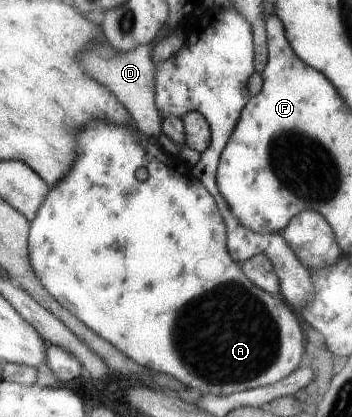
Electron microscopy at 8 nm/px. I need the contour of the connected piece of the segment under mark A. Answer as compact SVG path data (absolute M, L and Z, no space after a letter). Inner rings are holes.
M93 119L93 123L89 121L81 129L81 133L77 133L77 159L71 165L69 173L59 183L50 186L49 197L39 209L37 219L32 221L30 240L33 267L37 269L43 285L62 306L98 333L99 337L111 345L117 345L117 349L131 361L135 361L141 367L152 369L155 373L165 373L183 388L199 389L202 394L227 396L277 383L292 375L293 371L301 366L301 359L305 353L303 331L291 307L281 299L280 294L269 295L265 290L261 291L260 286L244 272L240 262L231 256L228 250L228 226L221 217L220 206L204 182L192 172L192 167L178 157L165 153L160 145L137 127L133 129L129 125ZM139 167L147 169L147 181L139 181L135 177L135 171Z

